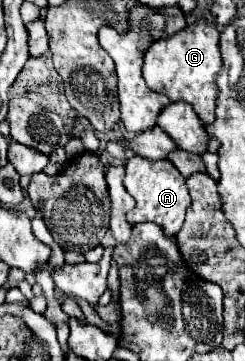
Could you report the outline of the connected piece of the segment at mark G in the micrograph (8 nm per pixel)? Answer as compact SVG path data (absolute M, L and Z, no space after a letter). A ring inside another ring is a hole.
M198 19L194 25L178 31L176 35L154 41L152 47L146 51L142 65L146 85L152 91L164 93L172 101L190 103L202 121L212 123L218 99L216 77L222 69L222 55L218 41L220 31L206 19Z

